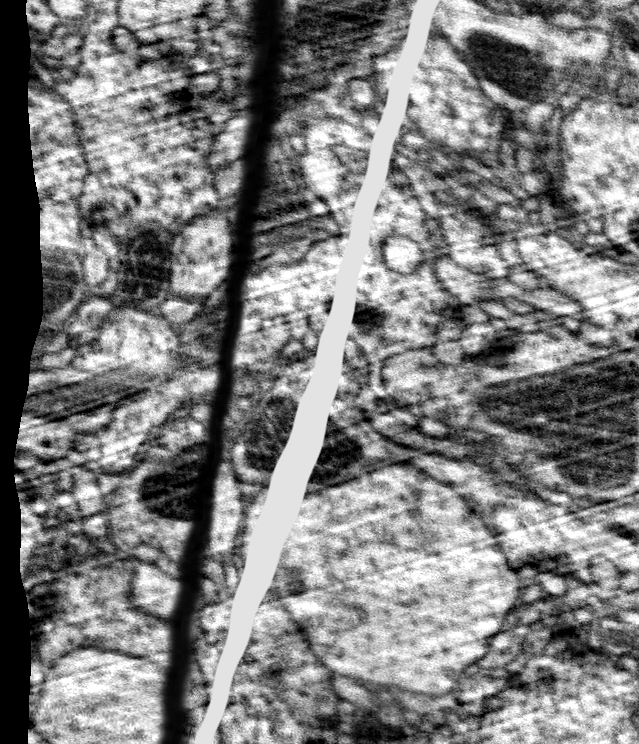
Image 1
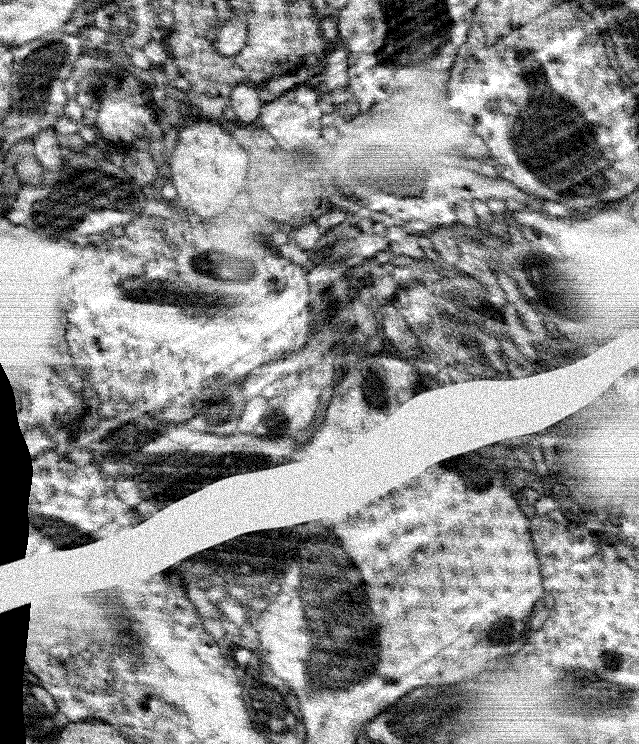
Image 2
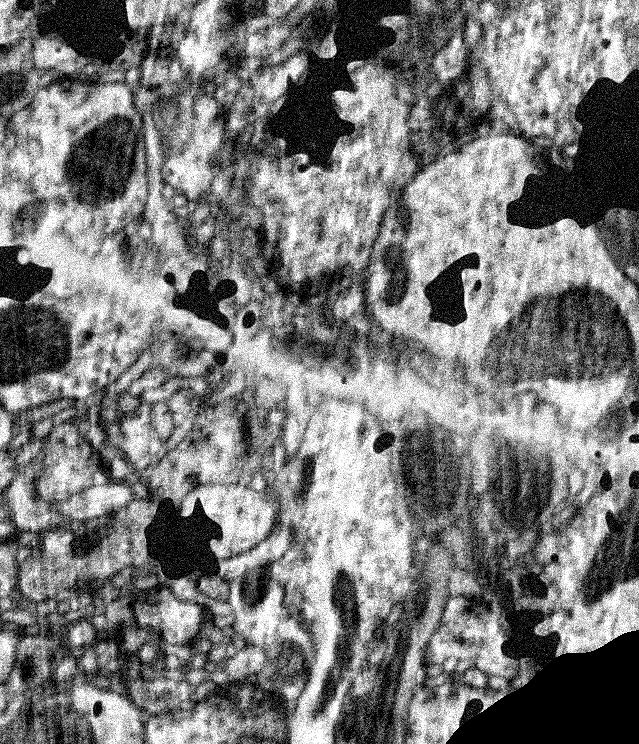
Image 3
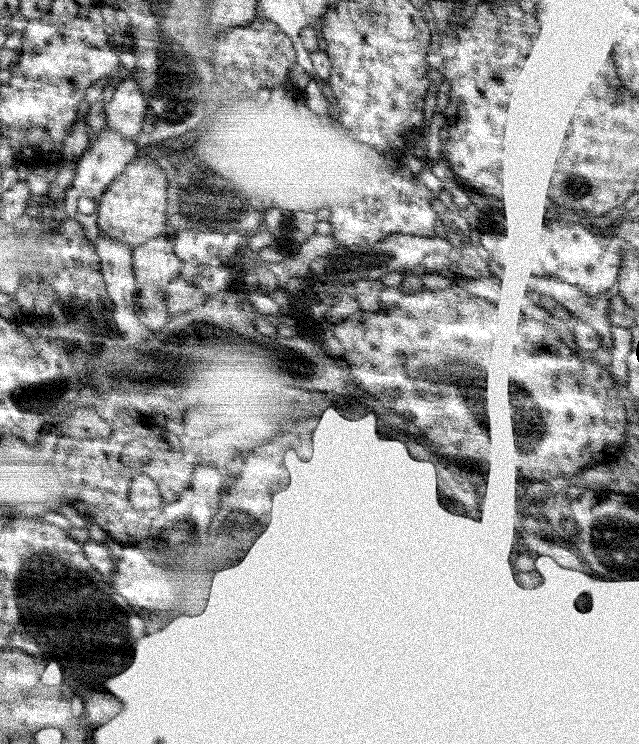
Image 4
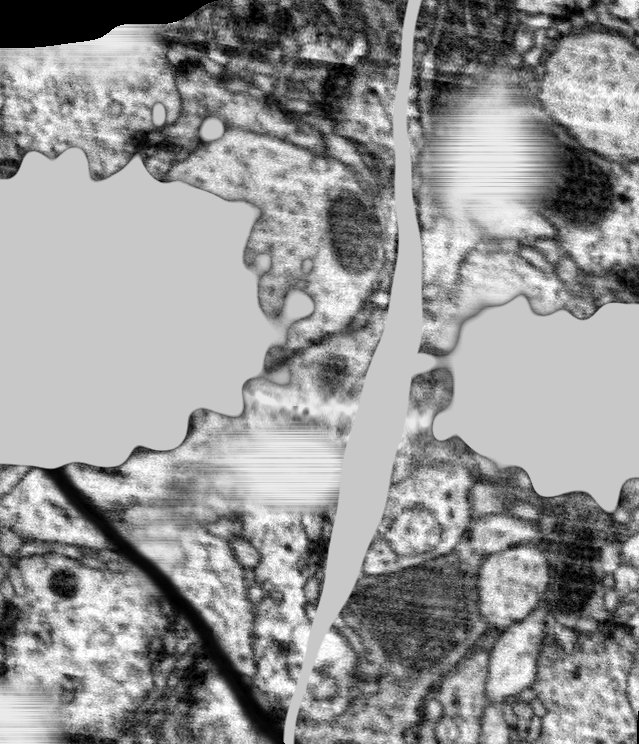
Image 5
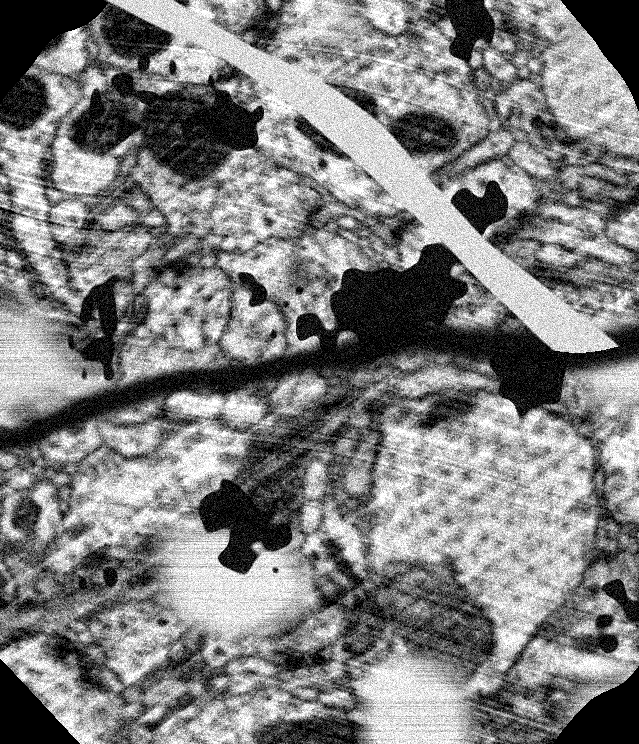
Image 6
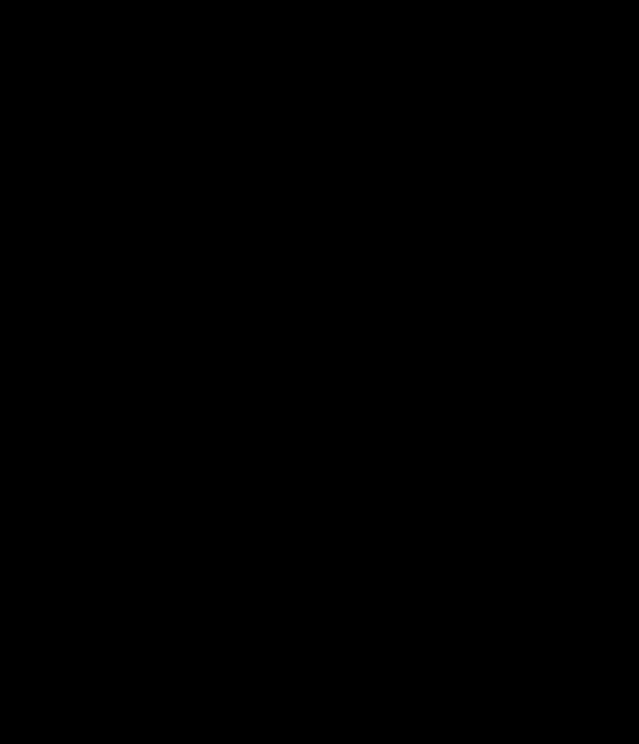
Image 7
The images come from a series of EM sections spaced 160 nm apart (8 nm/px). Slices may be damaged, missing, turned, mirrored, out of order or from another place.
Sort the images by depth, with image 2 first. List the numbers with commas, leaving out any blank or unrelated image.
2, 3, 6, 4, 5, 1

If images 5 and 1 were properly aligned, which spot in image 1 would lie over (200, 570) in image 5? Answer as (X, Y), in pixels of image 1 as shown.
(479, 261)

